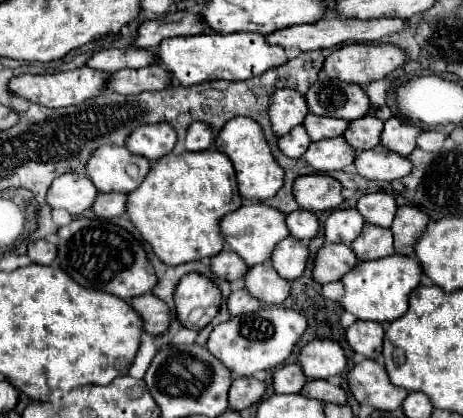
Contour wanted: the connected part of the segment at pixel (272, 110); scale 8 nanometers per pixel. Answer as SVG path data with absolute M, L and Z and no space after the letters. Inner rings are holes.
M283 88L273 94L269 106L269 118L277 136L283 136L291 128L303 124L307 114L309 114L309 106L305 102L305 96L299 94L297 90Z

